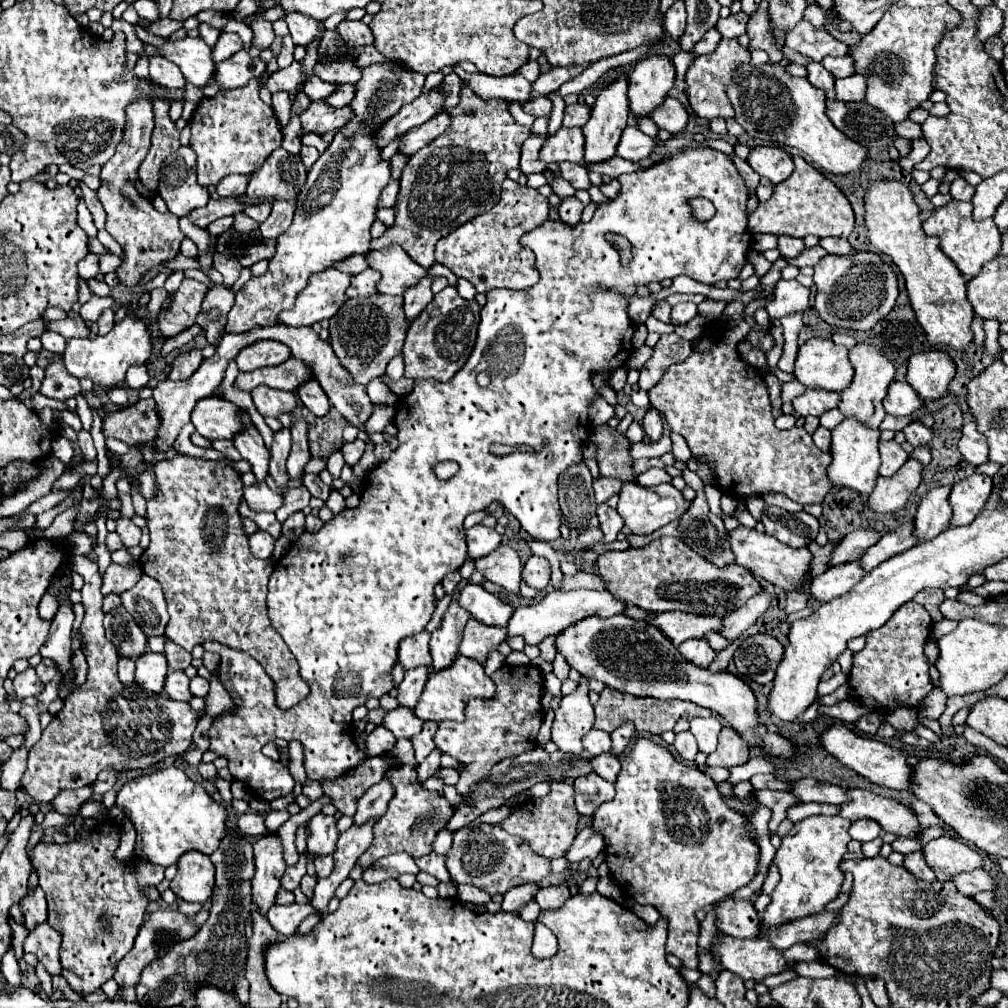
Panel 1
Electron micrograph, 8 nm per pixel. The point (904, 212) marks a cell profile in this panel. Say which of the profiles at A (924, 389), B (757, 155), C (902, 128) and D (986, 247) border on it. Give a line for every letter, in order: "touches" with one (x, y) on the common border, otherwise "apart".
A: touches (940, 349)
B: apart
C: apart
D: touches (943, 251)

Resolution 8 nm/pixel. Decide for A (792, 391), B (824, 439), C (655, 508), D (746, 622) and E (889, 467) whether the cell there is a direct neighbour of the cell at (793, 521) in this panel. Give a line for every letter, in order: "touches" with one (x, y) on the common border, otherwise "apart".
A: apart
B: apart
C: apart
D: apart
E: apart

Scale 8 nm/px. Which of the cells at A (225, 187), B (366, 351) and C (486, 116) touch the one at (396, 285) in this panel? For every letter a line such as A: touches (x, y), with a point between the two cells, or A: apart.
A: apart
B: touches (389, 295)
C: touches (403, 251)

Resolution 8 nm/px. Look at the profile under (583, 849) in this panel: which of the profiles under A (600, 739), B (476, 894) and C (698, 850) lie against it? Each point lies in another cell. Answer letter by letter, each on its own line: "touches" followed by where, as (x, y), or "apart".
A: apart
B: apart
C: touches (599, 835)

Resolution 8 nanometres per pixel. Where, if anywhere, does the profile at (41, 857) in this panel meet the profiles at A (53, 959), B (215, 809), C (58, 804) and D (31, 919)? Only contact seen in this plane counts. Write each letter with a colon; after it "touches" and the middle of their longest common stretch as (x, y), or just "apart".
A: touches (60, 944)
B: touches (150, 862)
C: apart
D: touches (46, 901)

